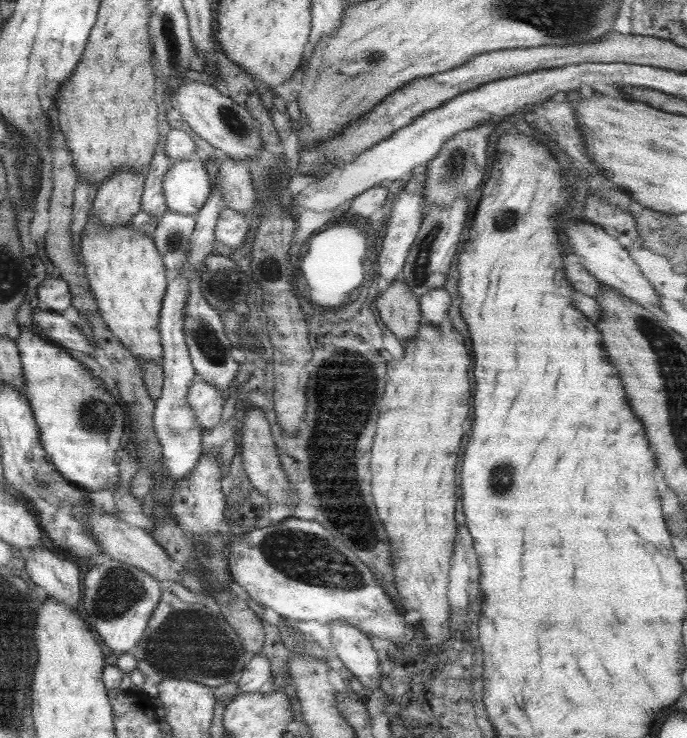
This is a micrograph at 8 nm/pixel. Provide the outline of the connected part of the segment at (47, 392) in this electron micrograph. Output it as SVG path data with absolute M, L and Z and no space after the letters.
M21 330L19 336L13 340L20 356L25 383L23 395L31 407L39 431L40 445L49 462L66 481L71 482L82 492L107 490L112 494L117 482L117 453L124 443L122 436L127 424L121 401L107 393L103 382L93 377L83 364L75 361L63 351L63 348L45 340L34 331Z

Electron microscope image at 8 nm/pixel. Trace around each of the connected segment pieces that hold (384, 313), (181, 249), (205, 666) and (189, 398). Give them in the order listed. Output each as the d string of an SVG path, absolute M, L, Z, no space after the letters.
M399 281L388 284L387 288L376 296L375 309L377 309L375 314L383 322L384 328L392 332L400 340L402 346L407 339L412 339L420 322L420 311L417 296L407 285Z
M166 210L156 221L155 230L150 238L161 256L167 282L177 276L187 264L189 238L195 226L194 215L183 216Z
M161 590L159 600L149 616L141 638L131 653L135 657L137 670L144 677L141 691L152 700L157 698L157 685L165 678L189 679L214 689L225 682L235 682L247 661L239 638L219 612L212 613L197 603L183 602L169 590Z
M195 376L187 391L186 401L201 430L209 430L222 422L220 414L224 401L213 385Z

